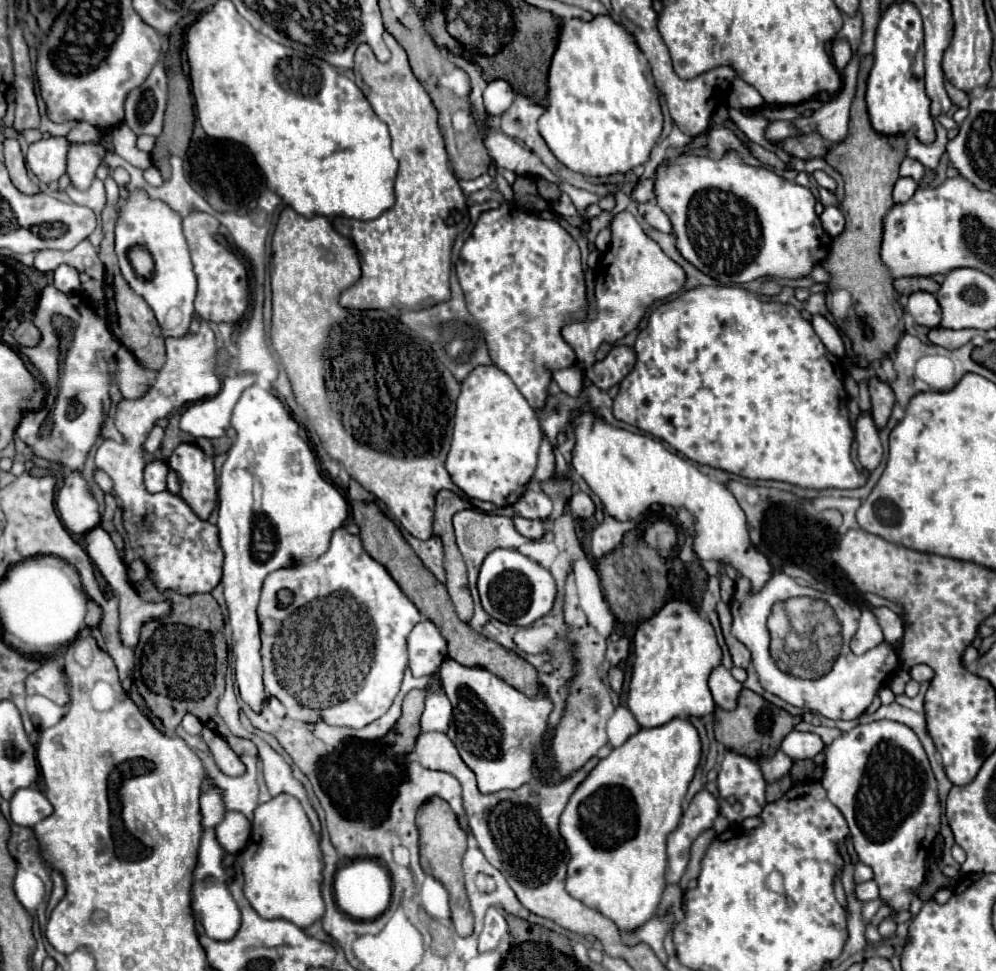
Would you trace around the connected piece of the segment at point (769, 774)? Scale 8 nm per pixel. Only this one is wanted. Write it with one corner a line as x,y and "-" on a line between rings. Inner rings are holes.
777,752
773,758
761,760
761,770
763,770
763,776
765,776
767,782
775,782
789,772
791,764
793,762
791,762
791,758
787,758
787,754

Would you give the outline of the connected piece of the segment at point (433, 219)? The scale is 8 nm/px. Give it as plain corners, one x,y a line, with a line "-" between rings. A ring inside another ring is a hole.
385,32
383,40
387,48
391,50
391,60
381,64
373,50
367,44
361,44
355,52
355,84
369,100
371,108
389,126
391,140
393,140
393,154
399,160
399,172
395,180
395,204
385,210
375,220
353,220
353,218
335,218
333,226
339,234
345,236
345,230
349,230
349,238
353,240
359,260
361,260
361,278
357,284
353,284
349,290
341,294
339,304
343,308
359,308
359,310
387,310
391,306
409,308
409,310
421,310
425,306
433,306
439,302
449,300
449,272
451,272
451,246
459,232
463,232
469,226
469,212
467,212
467,198
463,196
455,174
449,168
447,152
443,146
443,138
437,128
437,110
425,92
425,88
419,84
419,80
413,76
411,66
407,62
405,50
399,46
399,42

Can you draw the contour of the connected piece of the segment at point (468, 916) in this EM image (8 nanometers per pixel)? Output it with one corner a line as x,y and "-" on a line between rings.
435,796
429,802
425,802
419,812
417,812
417,826
419,826
419,848
421,848
421,866
425,874
433,876
439,880
451,896
451,920
459,936
469,936
473,934
473,914
469,908
469,898
465,892
463,884
463,870
461,870
461,860
467,850
467,834
459,826
459,820
451,806

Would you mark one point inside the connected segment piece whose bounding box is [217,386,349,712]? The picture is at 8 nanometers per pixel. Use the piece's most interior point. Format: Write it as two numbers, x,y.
275,510

